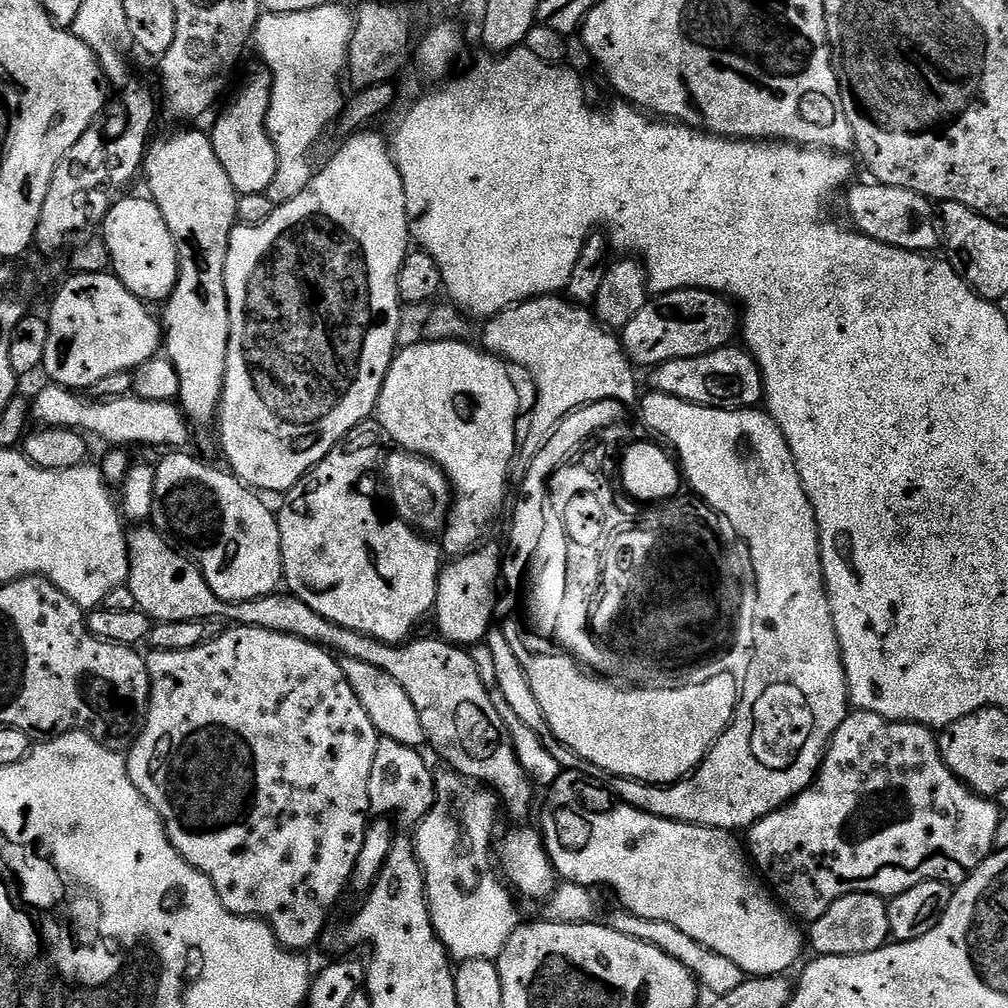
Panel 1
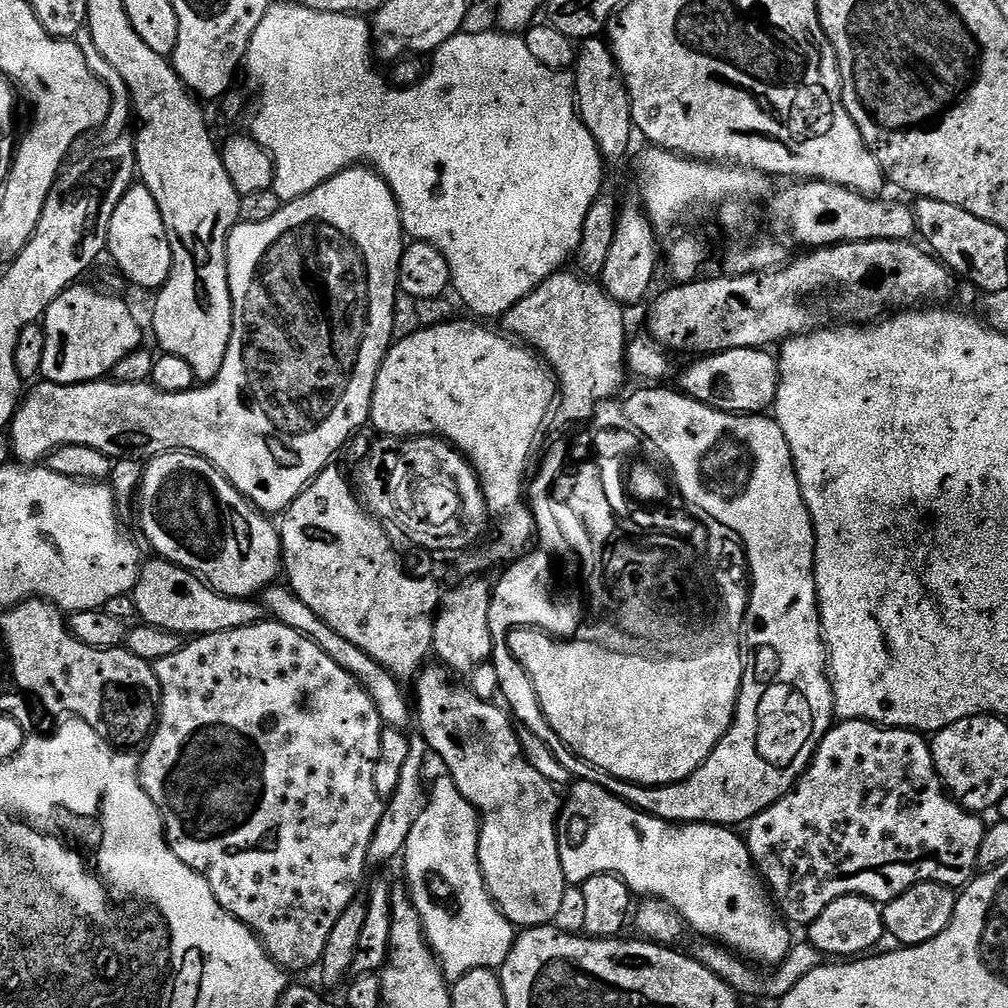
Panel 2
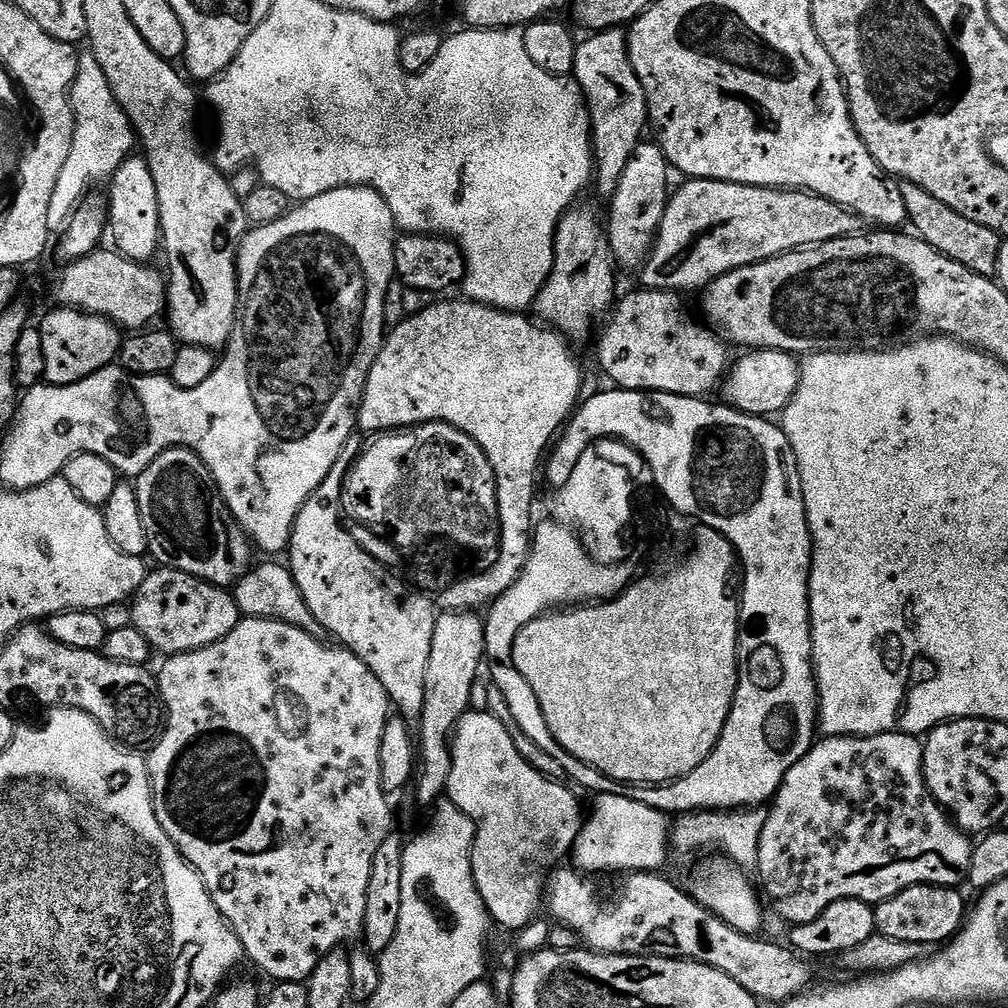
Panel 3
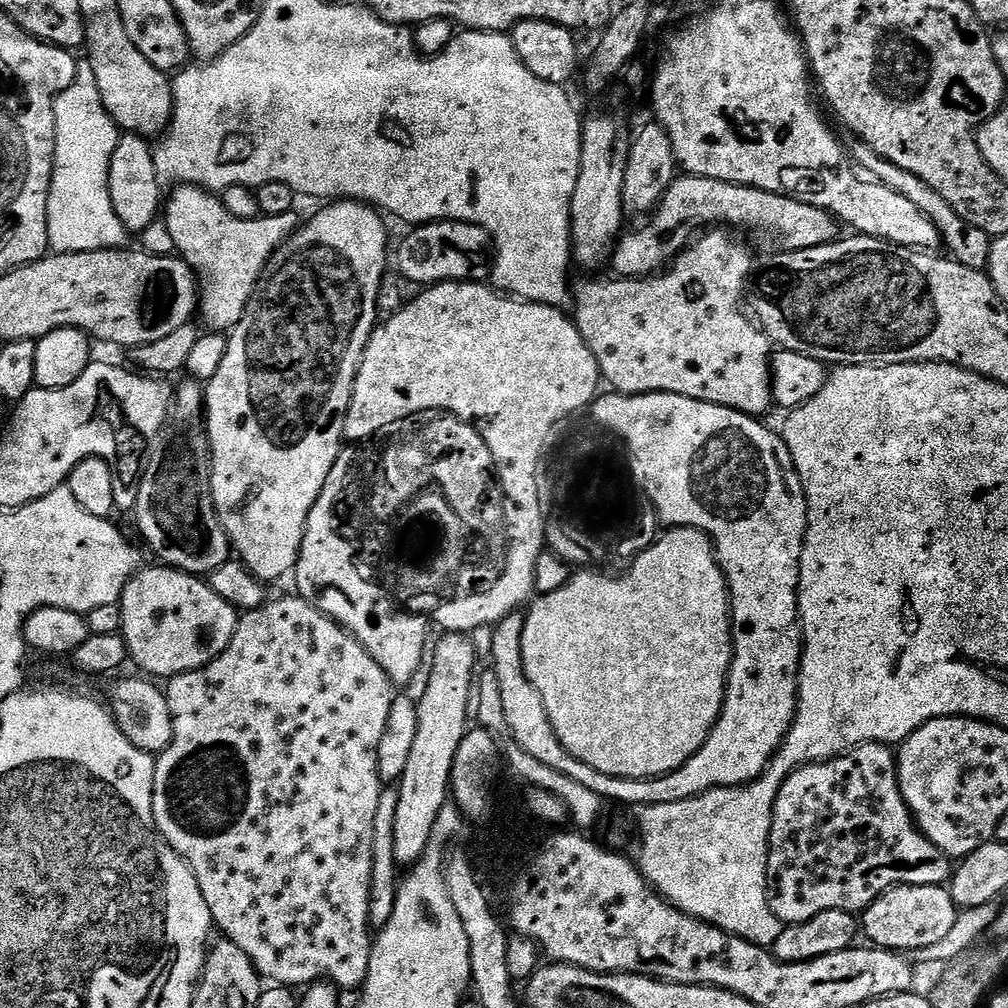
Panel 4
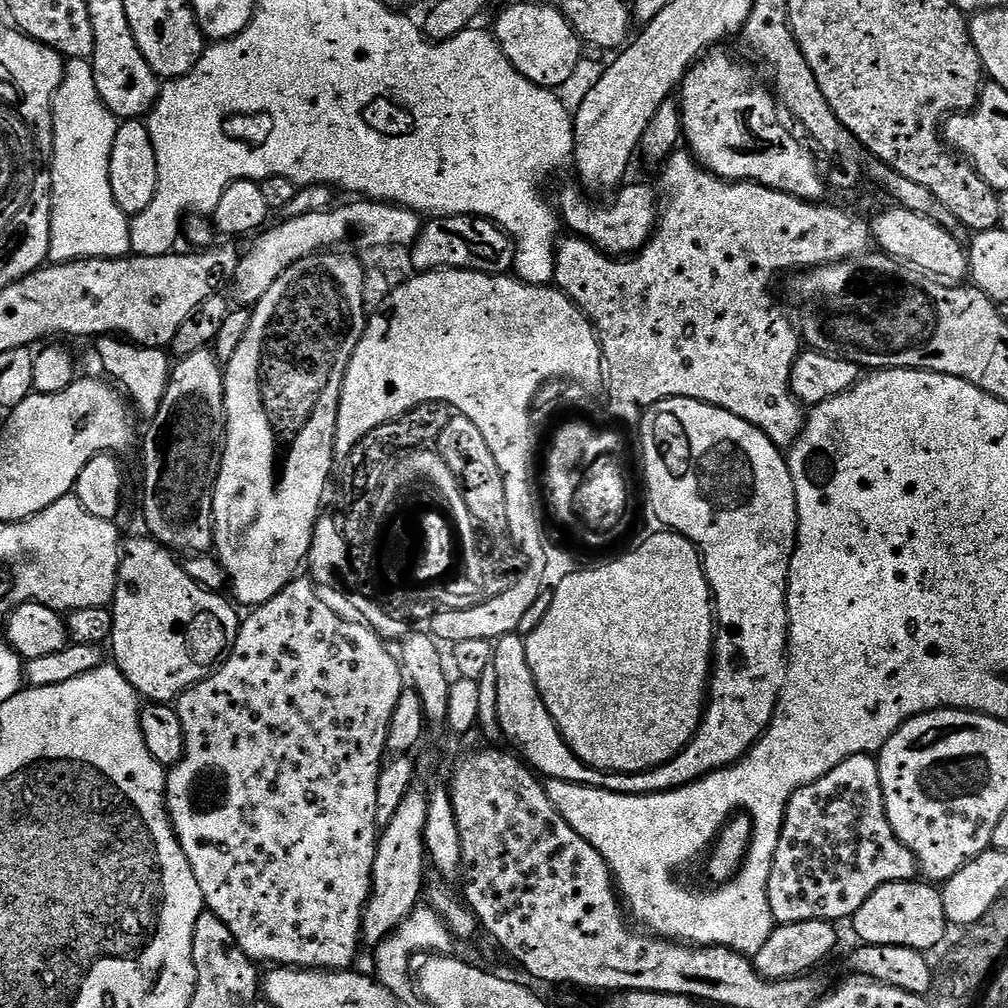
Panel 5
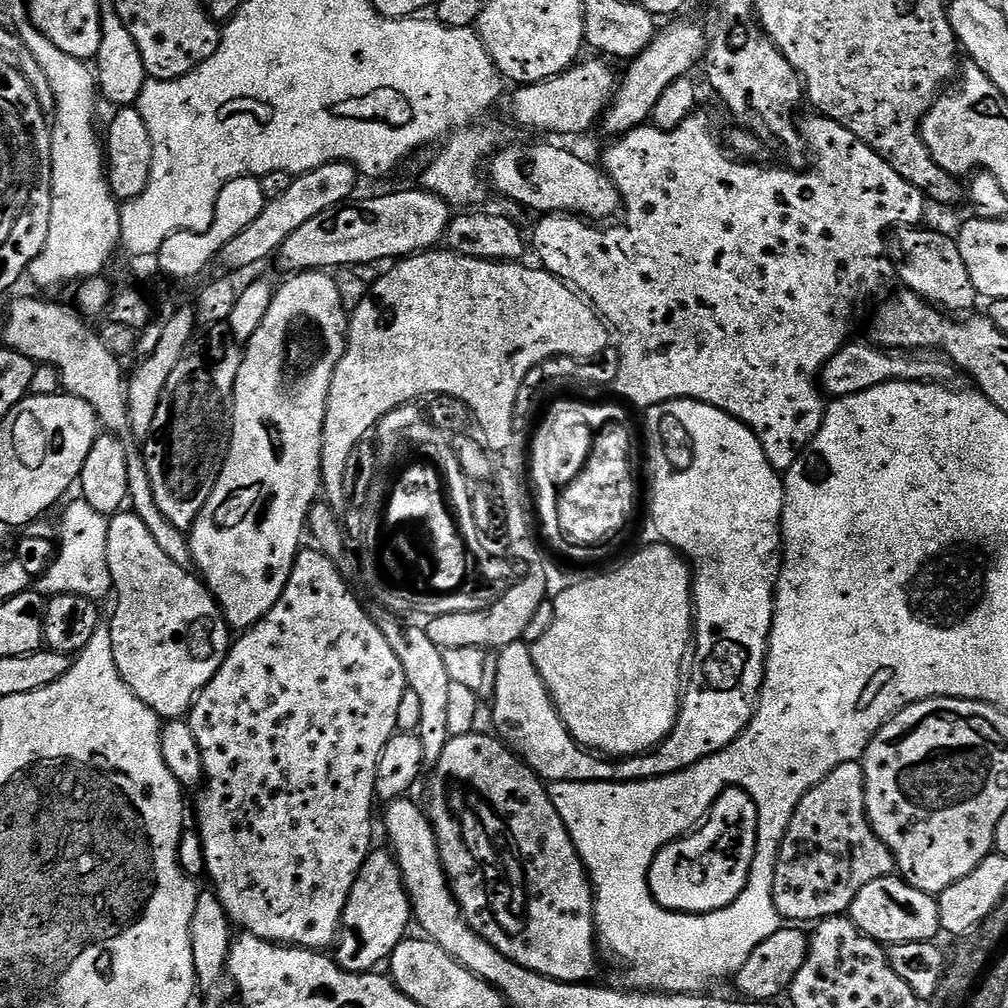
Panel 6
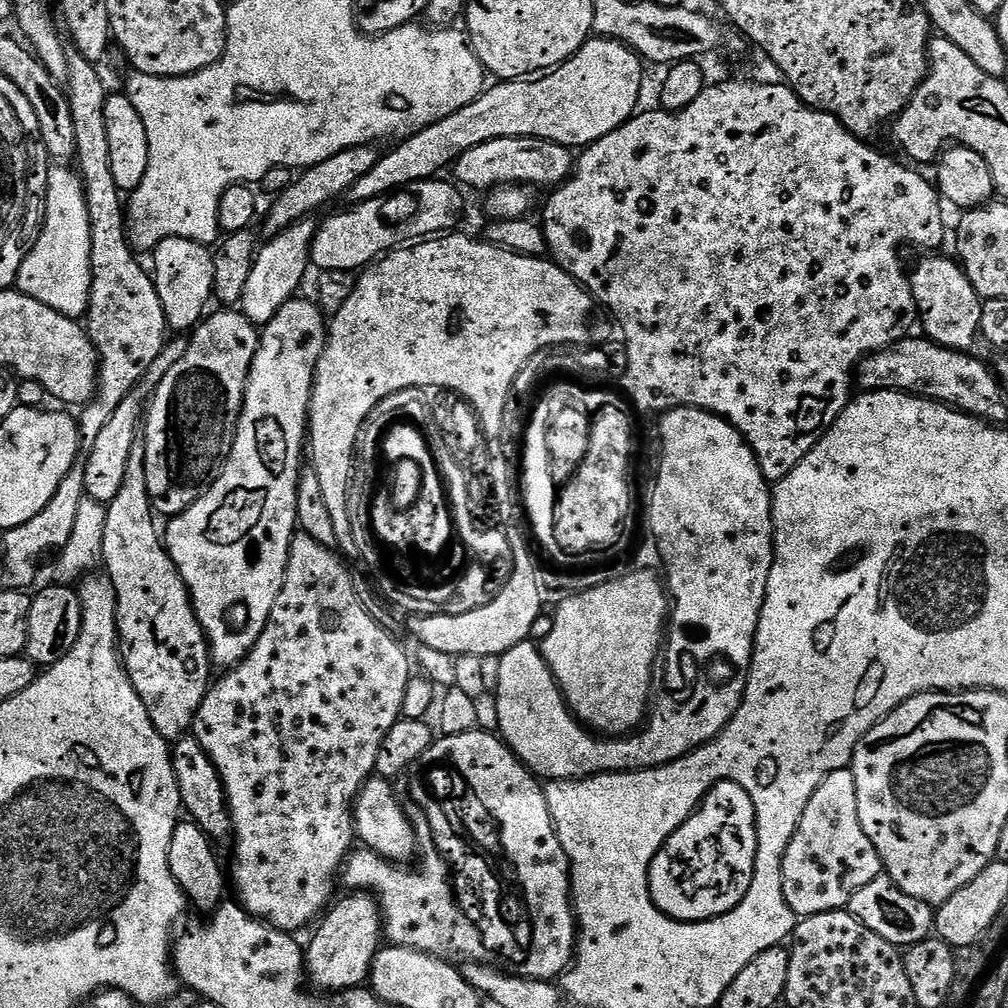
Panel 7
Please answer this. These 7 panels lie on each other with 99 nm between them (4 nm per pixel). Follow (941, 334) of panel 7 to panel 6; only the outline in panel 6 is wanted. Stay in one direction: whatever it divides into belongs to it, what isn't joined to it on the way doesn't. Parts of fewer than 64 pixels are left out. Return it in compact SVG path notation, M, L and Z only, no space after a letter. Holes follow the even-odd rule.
M924 226L901 228L891 237L890 259L898 276L904 279L903 287L907 291L918 293L923 300L948 314L973 311L978 293L968 277L966 262L962 262L959 243L953 237L951 240L940 232L927 232Z

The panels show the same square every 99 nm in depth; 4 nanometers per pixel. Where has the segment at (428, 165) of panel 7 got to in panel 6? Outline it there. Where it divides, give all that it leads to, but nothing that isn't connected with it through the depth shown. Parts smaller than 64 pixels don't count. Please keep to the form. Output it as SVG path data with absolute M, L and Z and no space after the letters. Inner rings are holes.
M603 59L577 62L562 74L537 84L525 84L515 89L512 96L512 116L524 128L537 128L540 132L557 132L560 136L576 136L579 132L588 132L597 127L598 121L603 117L607 107L616 95L618 76L612 73L612 68Z

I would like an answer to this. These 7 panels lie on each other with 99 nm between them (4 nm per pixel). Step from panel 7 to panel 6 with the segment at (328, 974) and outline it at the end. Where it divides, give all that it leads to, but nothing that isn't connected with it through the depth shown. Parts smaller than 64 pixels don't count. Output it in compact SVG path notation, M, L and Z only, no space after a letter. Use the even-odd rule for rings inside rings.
M373 850L368 853L362 870L358 870L354 886L350 890L350 898L344 907L344 923L340 926L340 934L334 945L334 959L342 970L347 972L370 972L379 969L380 963L391 957L392 951L409 935L408 923L413 923L412 903L408 891L404 888L404 879L400 867L391 851Z

